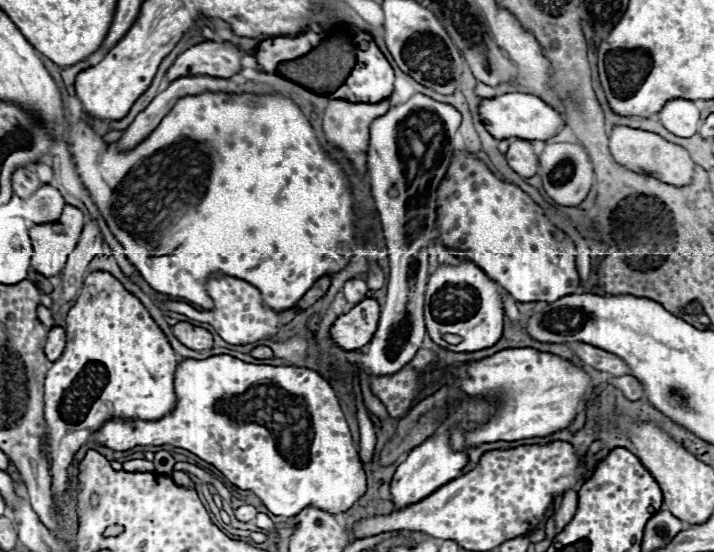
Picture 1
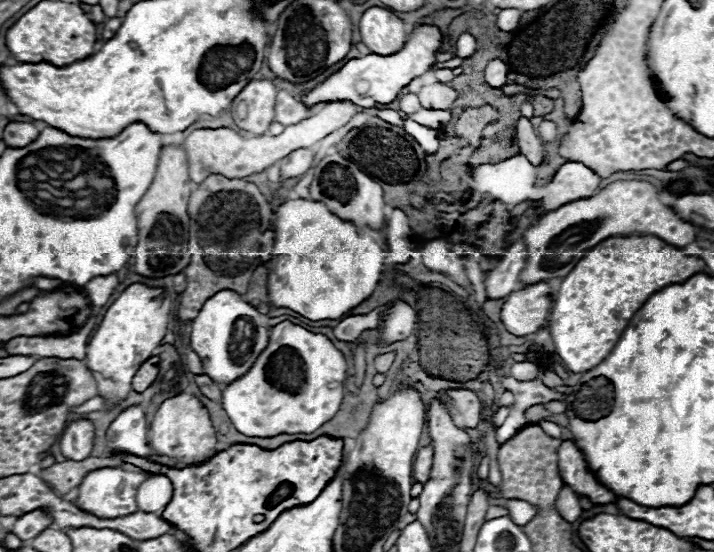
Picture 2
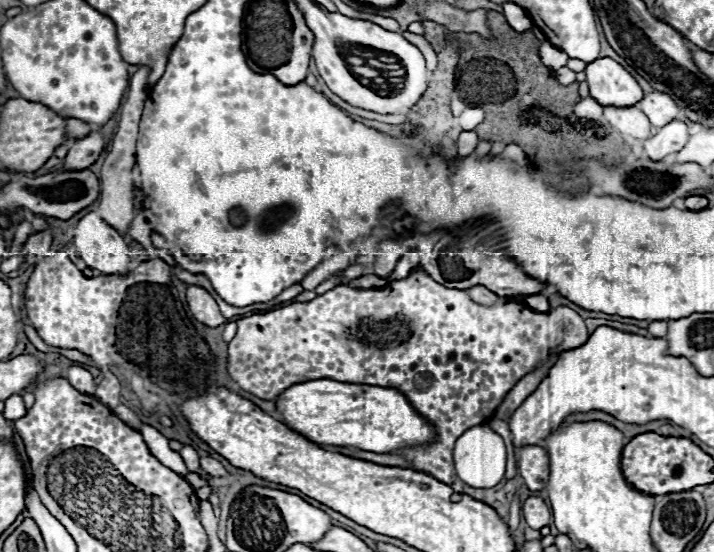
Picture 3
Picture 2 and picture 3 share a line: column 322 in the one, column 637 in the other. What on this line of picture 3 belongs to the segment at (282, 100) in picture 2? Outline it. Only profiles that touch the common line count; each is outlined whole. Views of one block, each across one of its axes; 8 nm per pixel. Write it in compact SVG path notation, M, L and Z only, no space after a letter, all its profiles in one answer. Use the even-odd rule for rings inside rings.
M650 92L650 94L646 94L636 104L636 108L640 108L650 118L652 126L656 126L656 128L666 126L668 122L678 118L678 112L680 112L680 108L672 100L672 96L668 96L664 92Z

